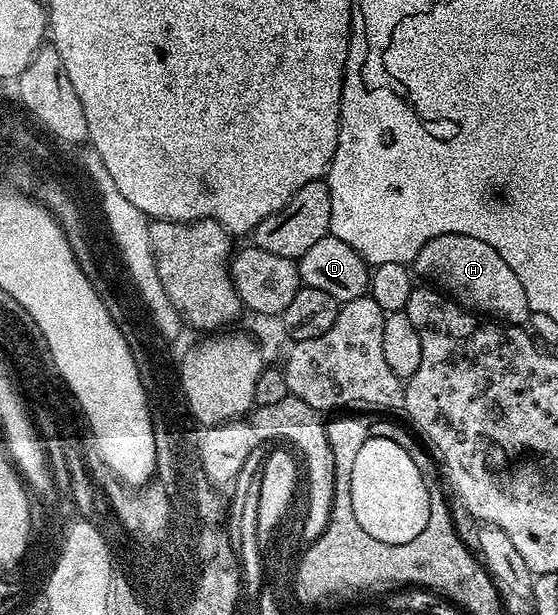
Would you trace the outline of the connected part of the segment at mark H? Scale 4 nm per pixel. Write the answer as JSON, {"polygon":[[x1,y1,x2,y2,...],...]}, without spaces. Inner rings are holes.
{"polygon":[[461,233,429,237,422,251,418,251,414,269,428,280,425,282,435,283,451,300,477,315,485,313,485,318,505,325,523,326,533,314,518,275,514,275,506,259,502,259,490,243,482,243,482,239,470,239,470,235]]}

